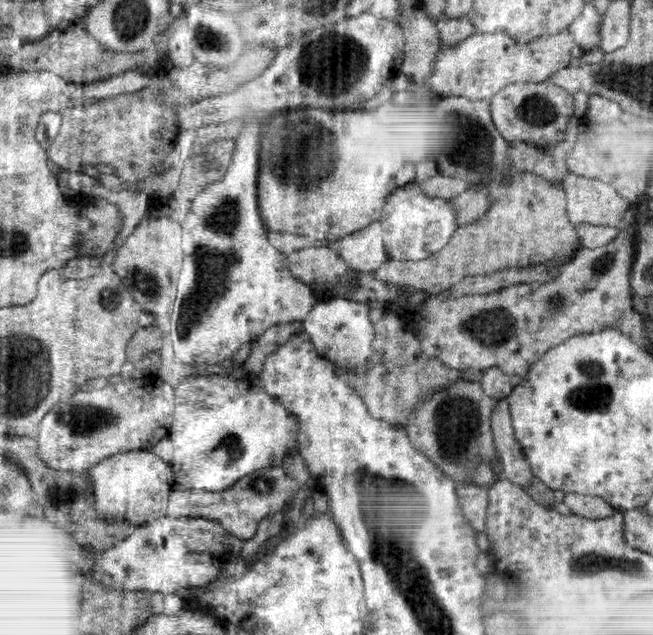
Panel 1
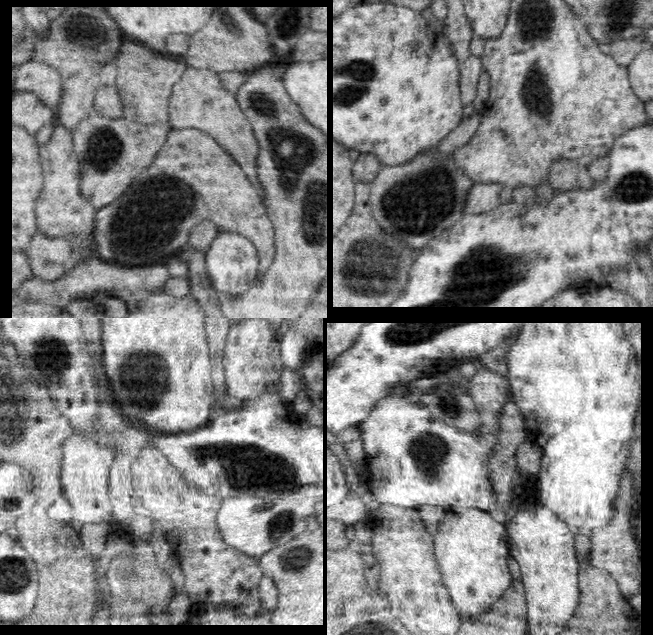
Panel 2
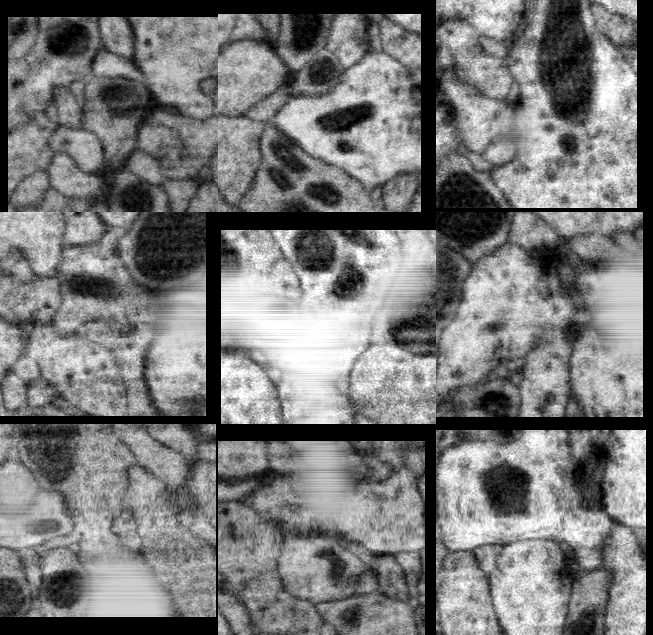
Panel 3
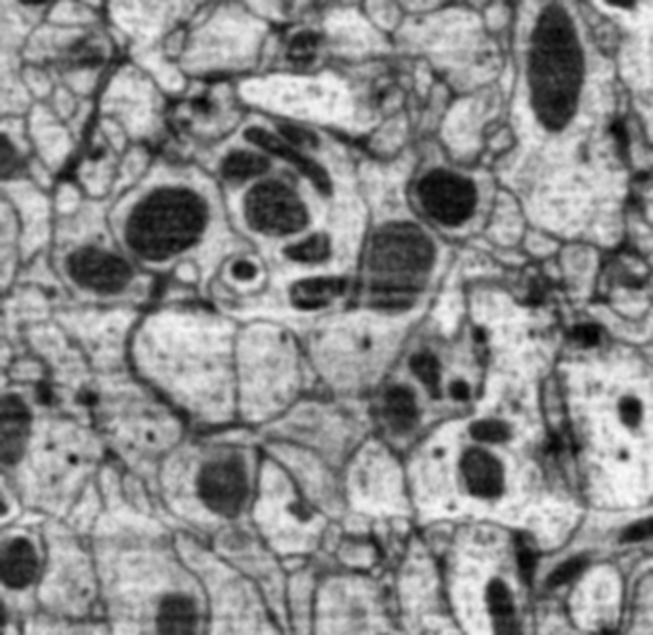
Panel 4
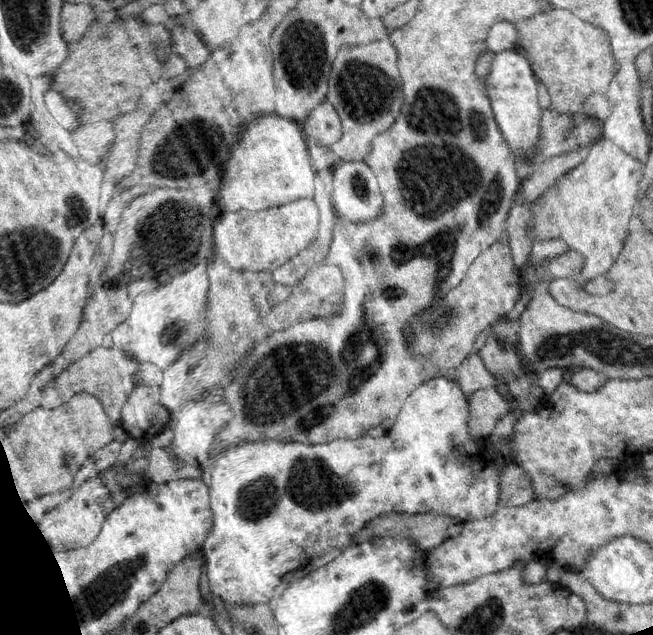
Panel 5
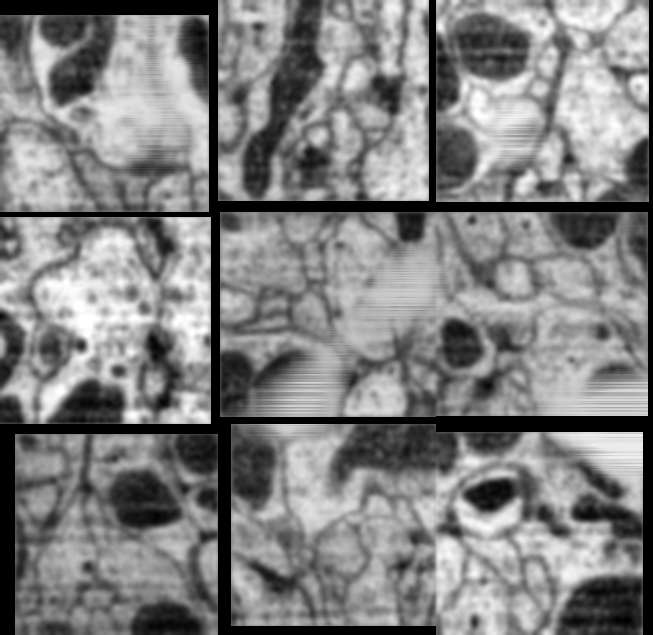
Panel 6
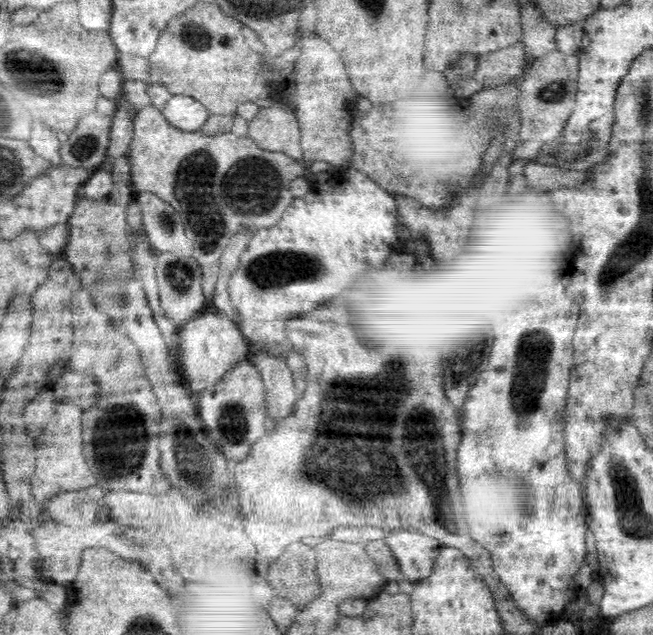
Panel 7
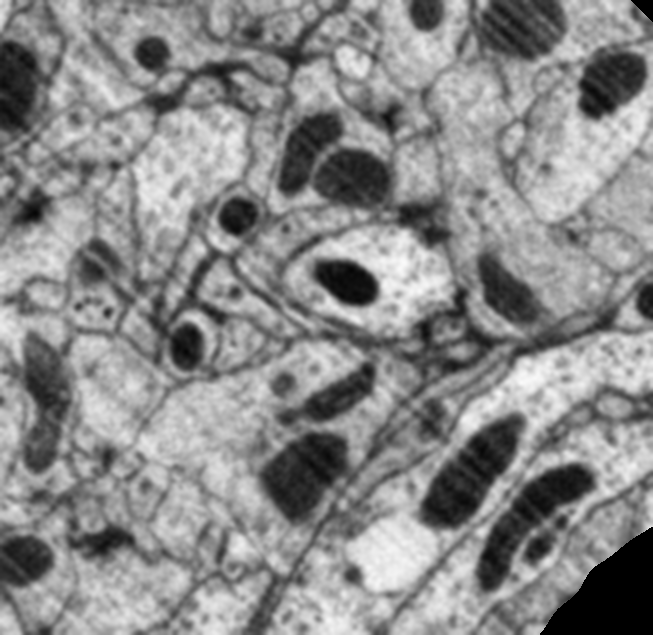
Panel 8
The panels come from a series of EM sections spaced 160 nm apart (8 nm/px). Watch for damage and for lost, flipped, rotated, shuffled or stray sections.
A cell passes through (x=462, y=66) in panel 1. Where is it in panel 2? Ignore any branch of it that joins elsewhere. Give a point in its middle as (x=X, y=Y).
(x=63, y=209)

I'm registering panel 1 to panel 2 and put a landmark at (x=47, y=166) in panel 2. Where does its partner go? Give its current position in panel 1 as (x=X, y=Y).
(x=532, y=58)

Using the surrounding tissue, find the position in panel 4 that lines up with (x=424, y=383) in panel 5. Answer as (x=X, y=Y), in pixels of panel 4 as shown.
(x=461, y=291)

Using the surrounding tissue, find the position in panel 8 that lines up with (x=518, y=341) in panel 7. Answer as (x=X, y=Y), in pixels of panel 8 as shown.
(x=449, y=469)

